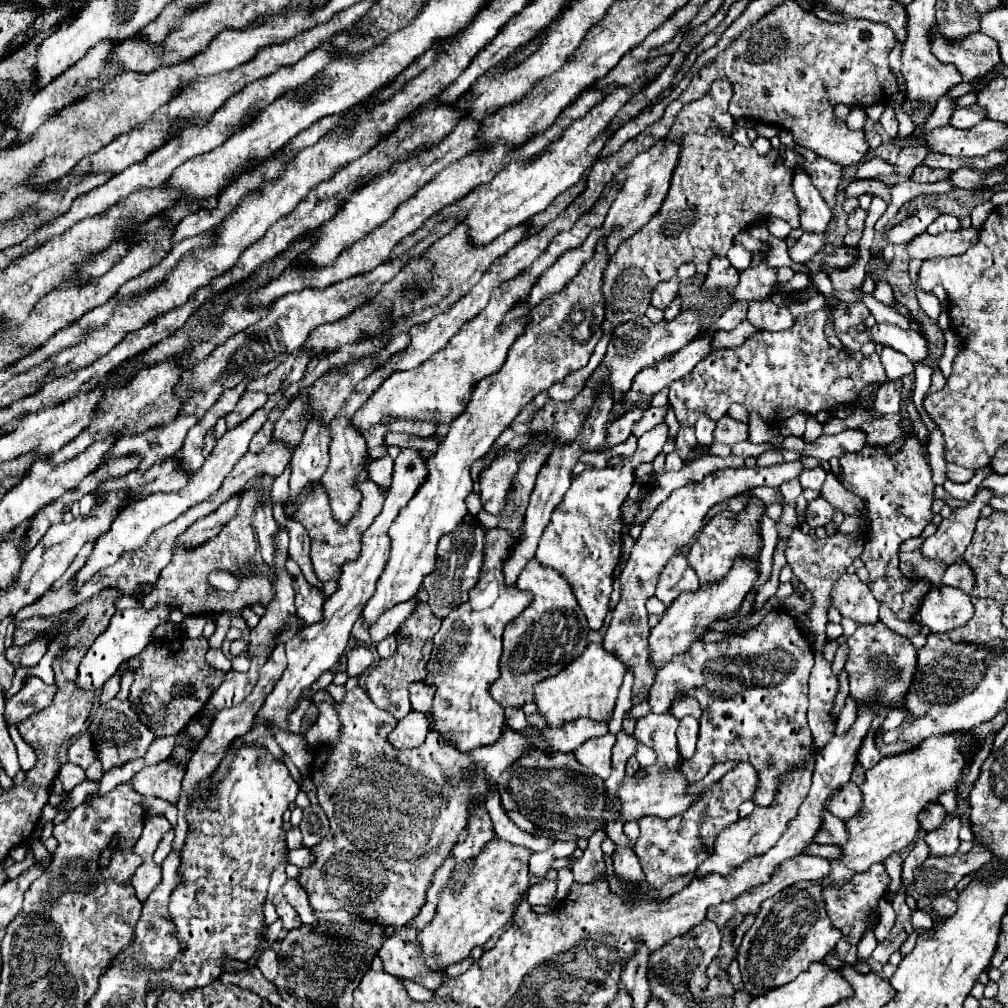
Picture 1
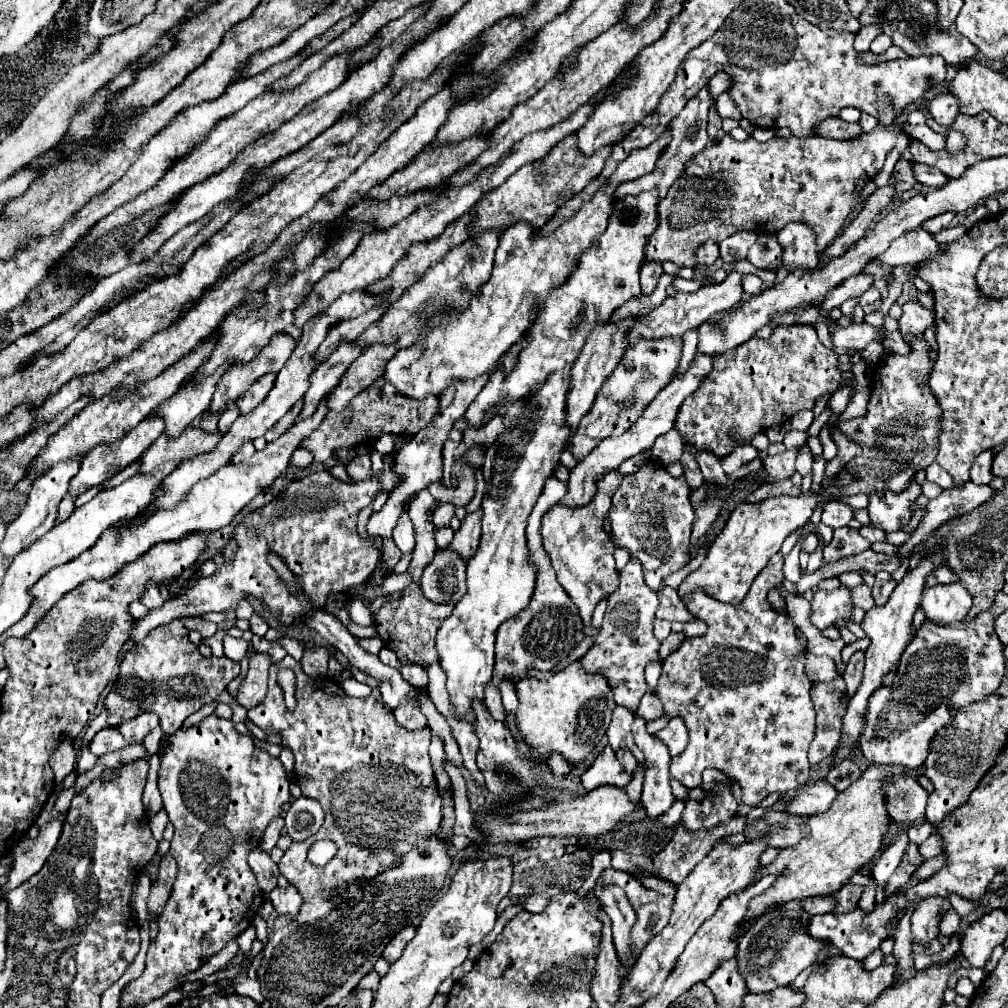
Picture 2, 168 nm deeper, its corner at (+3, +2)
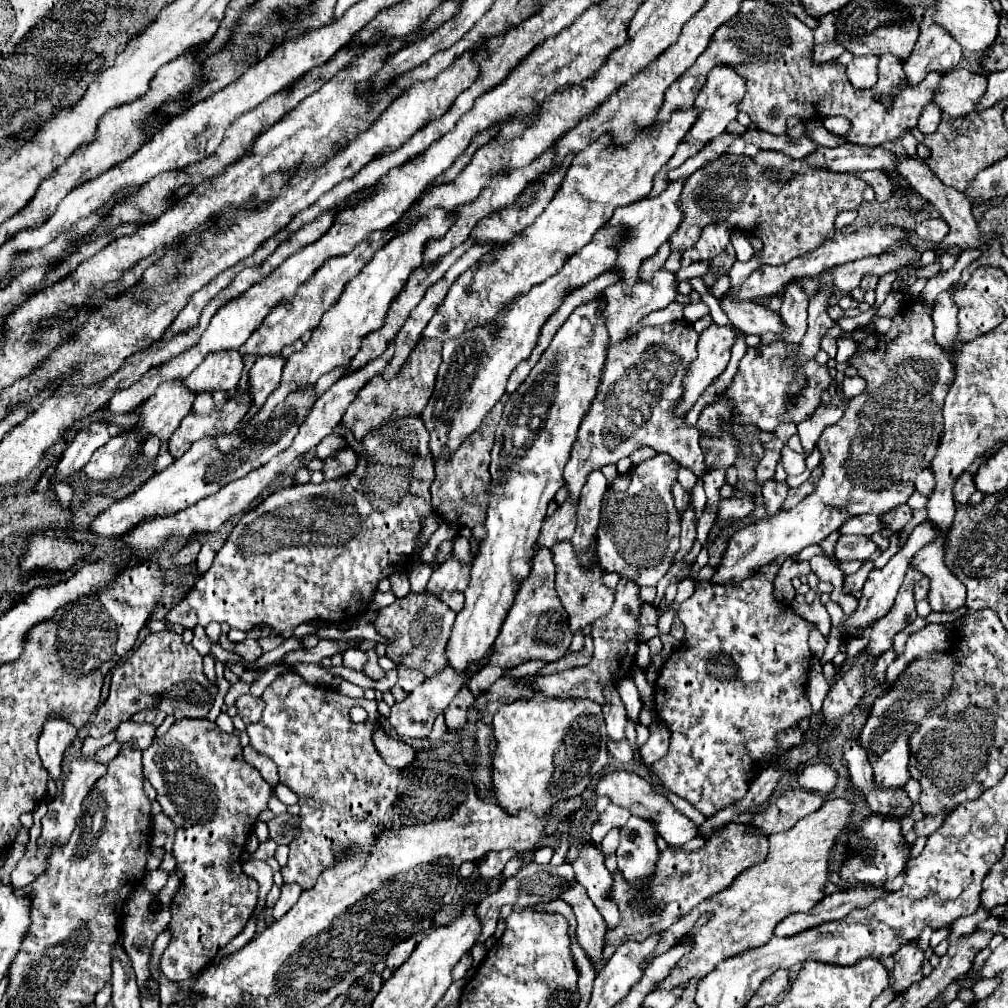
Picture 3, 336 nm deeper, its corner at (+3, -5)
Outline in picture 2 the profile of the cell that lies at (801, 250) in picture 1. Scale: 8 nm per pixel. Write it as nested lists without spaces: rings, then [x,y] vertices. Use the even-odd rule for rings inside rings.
[[[759,234],[757,242],[749,248],[747,260],[757,268],[767,268],[769,264],[781,266],[781,246],[773,234]]]

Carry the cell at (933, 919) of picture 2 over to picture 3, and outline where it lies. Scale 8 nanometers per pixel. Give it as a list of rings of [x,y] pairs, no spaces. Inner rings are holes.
[[[909,941],[905,943],[895,955],[895,967],[893,967],[893,975],[895,975],[895,991],[903,991],[907,989],[911,983],[919,981],[923,975],[921,975],[921,963],[923,963],[923,949],[915,943],[915,941]]]

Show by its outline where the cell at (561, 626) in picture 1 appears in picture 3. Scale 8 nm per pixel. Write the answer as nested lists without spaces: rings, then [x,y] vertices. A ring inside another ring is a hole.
[[[541,547],[533,557],[533,569],[529,579],[523,581],[513,609],[509,611],[501,633],[497,637],[497,643],[493,645],[493,655],[489,659],[489,665],[509,669],[513,665],[521,665],[525,661],[541,659],[541,661],[557,661],[561,659],[573,639],[573,633],[569,629],[569,617],[559,601],[559,595],[555,591],[555,565],[551,551],[547,547]]]

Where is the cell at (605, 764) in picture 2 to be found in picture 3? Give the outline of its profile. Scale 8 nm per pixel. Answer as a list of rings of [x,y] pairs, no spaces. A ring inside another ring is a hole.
[[[611,771],[607,775],[603,775],[595,787],[595,797],[607,797],[611,803],[615,805],[621,805],[621,807],[627,807],[631,809],[633,815],[639,815],[639,817],[647,817],[647,819],[653,819],[657,823],[657,831],[659,835],[669,843],[669,845],[683,845],[685,841],[689,841],[691,837],[697,835],[697,825],[687,819],[683,813],[679,813],[677,809],[673,809],[673,805],[659,793],[653,791],[651,783],[641,779],[639,775],[635,773],[629,773],[629,771]]]

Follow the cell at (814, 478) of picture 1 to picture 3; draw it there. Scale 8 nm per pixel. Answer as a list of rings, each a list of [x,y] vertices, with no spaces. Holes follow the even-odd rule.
[[[787,445],[781,449],[781,461],[787,475],[801,475],[805,471],[805,457],[789,449]]]

